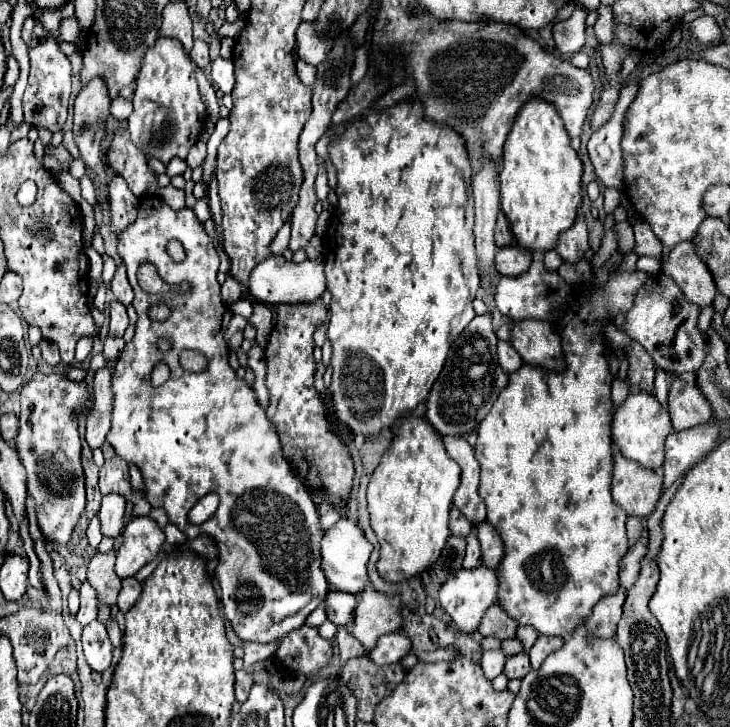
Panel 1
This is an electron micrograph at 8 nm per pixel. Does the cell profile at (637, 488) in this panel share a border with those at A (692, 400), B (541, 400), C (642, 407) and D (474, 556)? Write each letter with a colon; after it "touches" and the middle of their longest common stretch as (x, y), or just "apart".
A: apart
B: touches (611, 482)
C: touches (634, 461)
D: apart

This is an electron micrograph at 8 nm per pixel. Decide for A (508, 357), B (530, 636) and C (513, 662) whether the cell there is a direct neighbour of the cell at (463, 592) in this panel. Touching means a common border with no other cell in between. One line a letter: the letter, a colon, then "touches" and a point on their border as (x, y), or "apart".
A: apart
B: apart
C: apart

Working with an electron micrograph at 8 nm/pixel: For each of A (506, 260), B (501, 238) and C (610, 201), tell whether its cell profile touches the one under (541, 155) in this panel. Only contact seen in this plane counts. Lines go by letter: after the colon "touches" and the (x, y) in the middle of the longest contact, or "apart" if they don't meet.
A: touches (522, 248)
B: touches (509, 225)
C: apart

